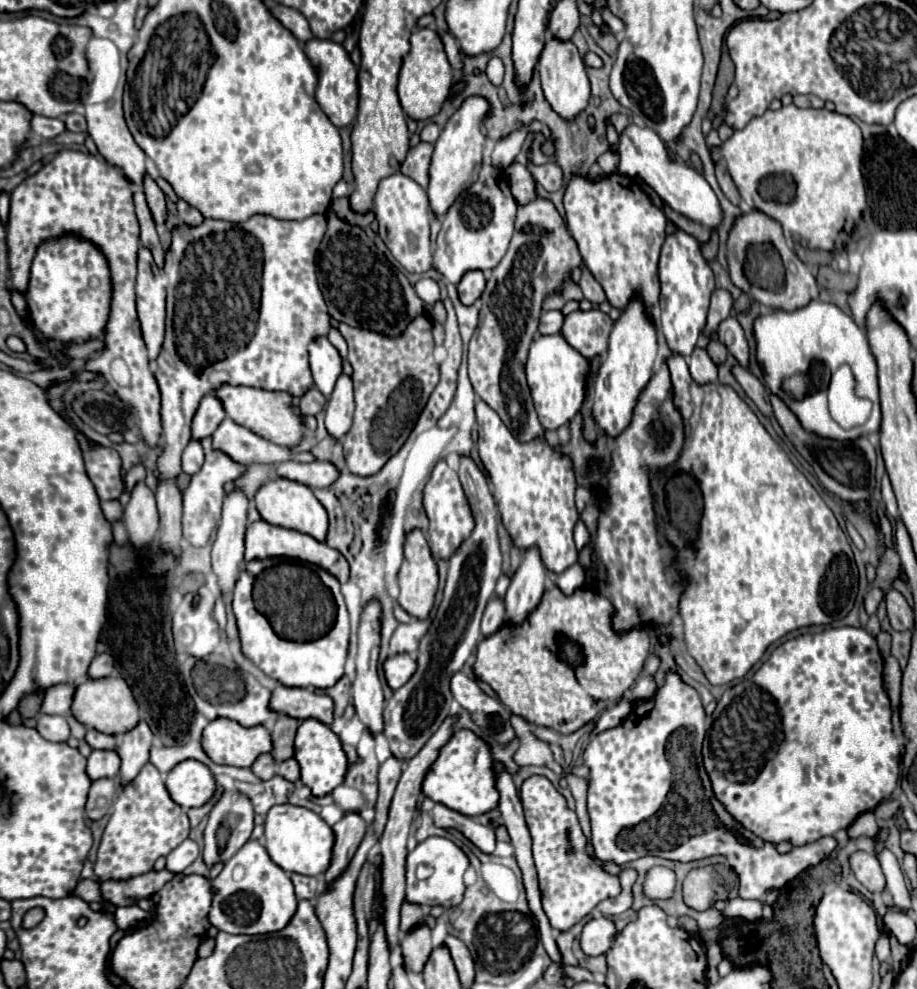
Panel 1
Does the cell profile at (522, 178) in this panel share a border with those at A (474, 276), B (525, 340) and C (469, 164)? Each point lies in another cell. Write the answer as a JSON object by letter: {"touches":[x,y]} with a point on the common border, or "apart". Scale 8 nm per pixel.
{"A":"apart","B":{"touches":[529,201]},"C":"apart"}

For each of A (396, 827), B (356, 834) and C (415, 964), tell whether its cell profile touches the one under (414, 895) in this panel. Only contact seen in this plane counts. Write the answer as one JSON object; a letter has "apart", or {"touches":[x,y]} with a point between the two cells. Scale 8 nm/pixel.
{"A":{"touches":[405,876]},"B":"apart","C":"apart"}

